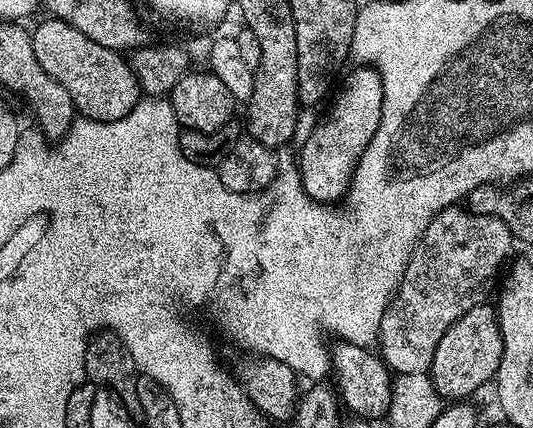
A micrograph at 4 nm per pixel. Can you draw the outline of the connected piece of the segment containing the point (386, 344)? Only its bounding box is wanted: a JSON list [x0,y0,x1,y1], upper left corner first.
[376,205,516,375]

